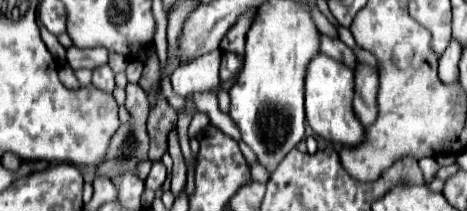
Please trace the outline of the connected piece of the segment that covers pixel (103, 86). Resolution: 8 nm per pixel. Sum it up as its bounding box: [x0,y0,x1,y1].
[92,64,114,92]

